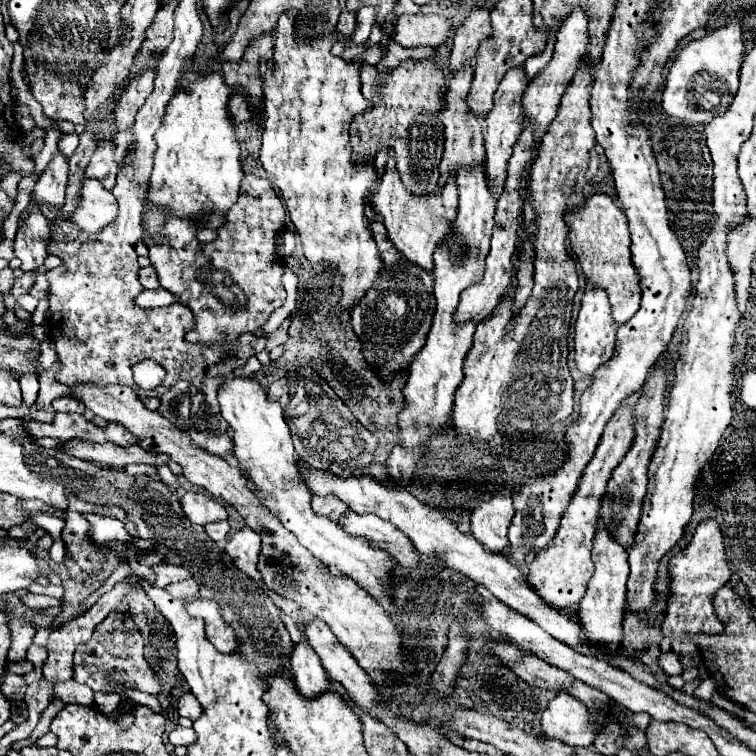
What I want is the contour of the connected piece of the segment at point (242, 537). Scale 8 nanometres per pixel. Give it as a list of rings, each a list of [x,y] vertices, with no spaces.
[[[243,527],[241,531],[237,531],[225,545],[225,553],[253,581],[261,581],[261,573],[257,571],[259,551],[261,551],[261,539],[259,533],[251,531],[251,527]]]

